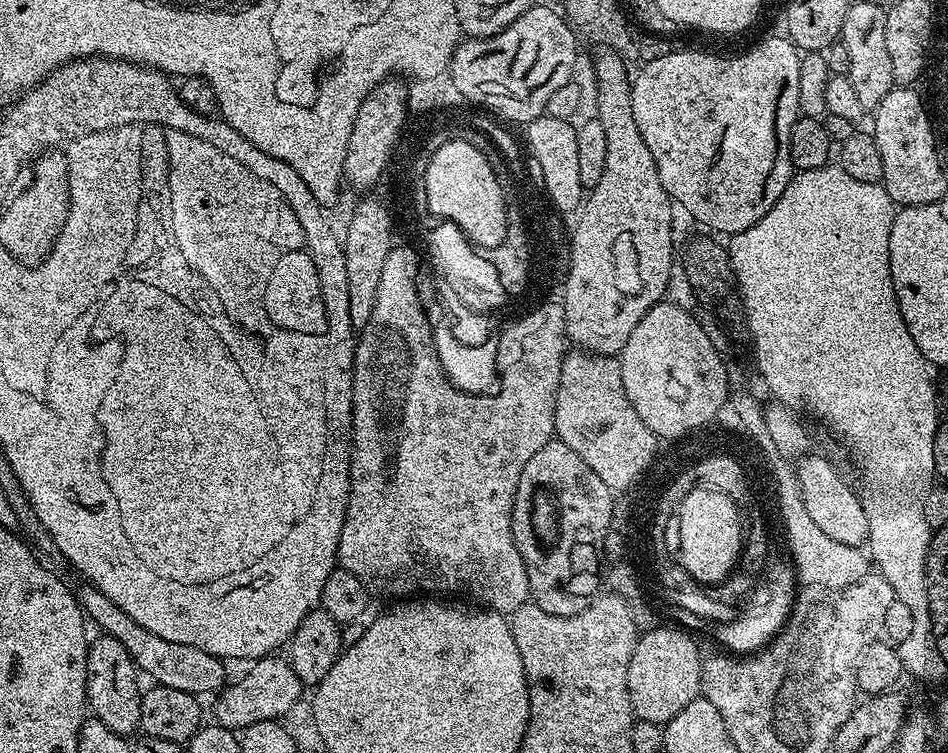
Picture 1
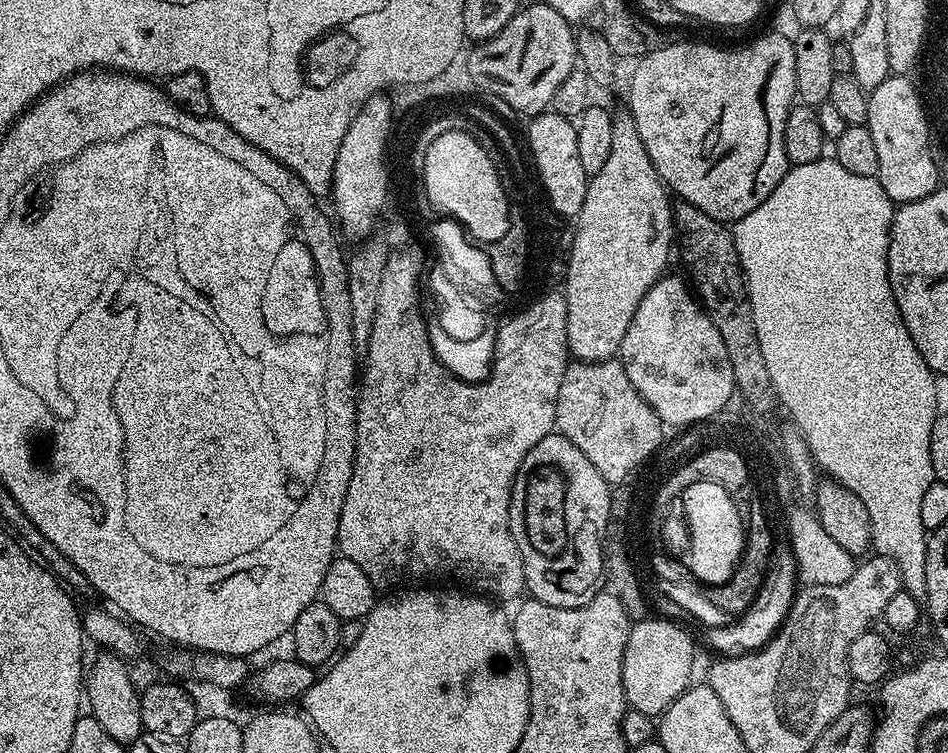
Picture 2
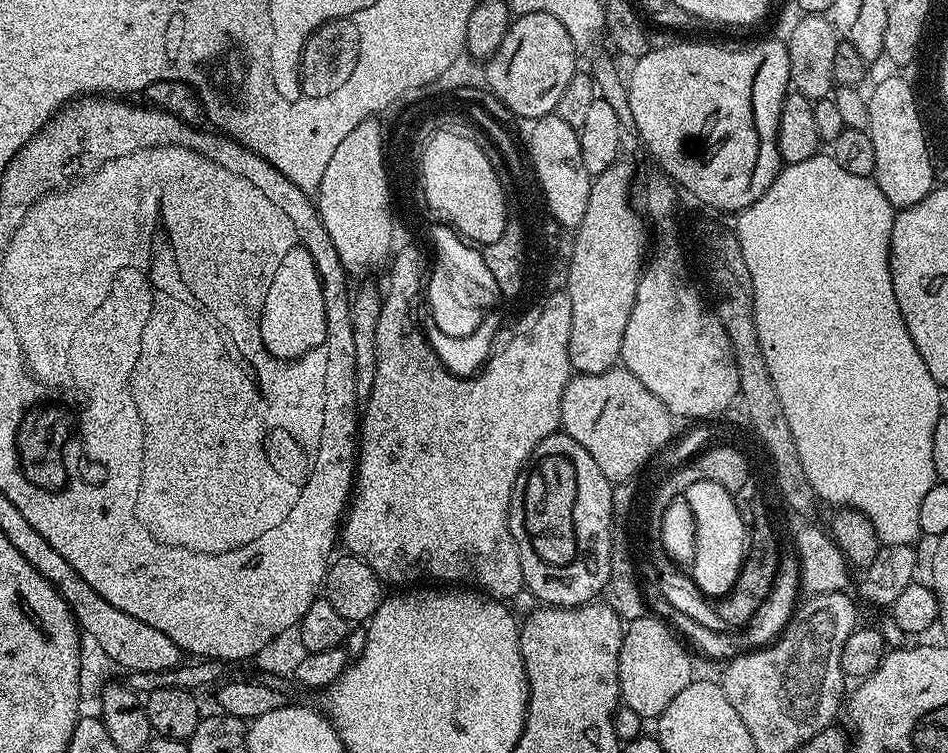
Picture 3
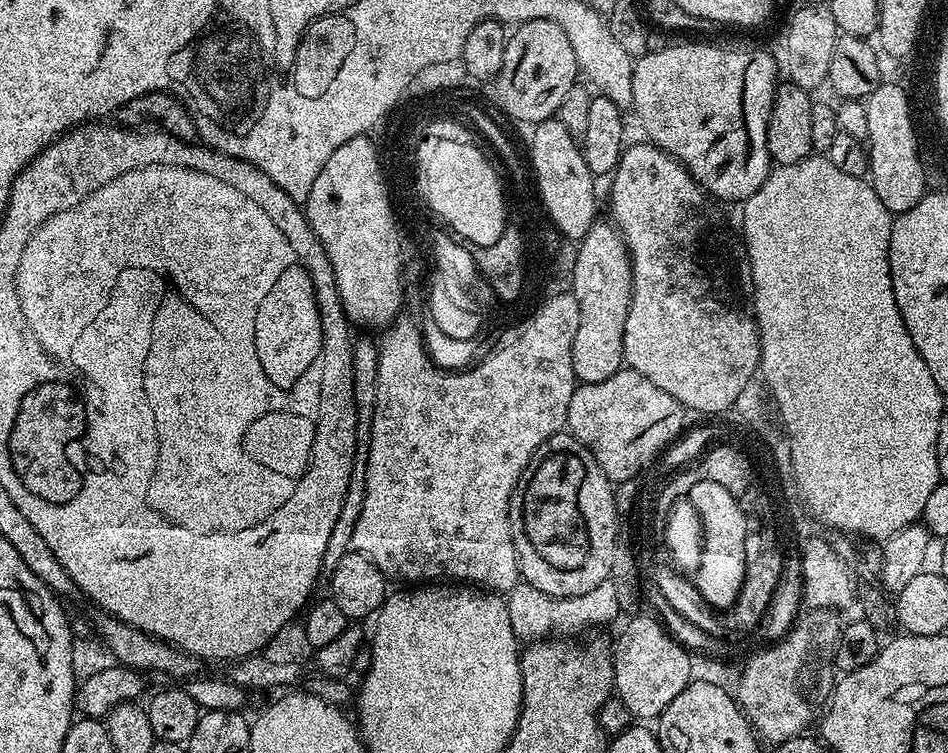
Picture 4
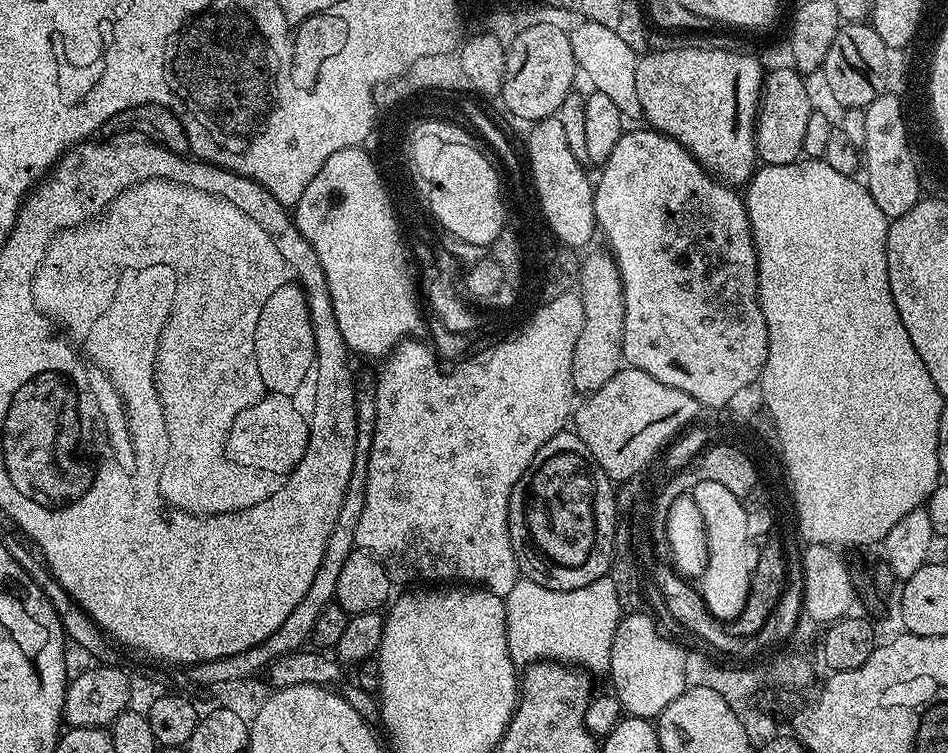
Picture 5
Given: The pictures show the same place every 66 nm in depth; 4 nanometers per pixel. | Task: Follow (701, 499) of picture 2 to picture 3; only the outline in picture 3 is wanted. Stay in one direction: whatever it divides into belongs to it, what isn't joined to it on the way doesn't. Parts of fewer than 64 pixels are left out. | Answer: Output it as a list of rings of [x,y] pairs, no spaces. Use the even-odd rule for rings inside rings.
[[[709,480],[694,482],[694,486],[687,488],[683,496],[688,500],[690,510],[693,511],[697,532],[697,542],[690,563],[691,580],[701,589],[705,597],[719,598],[722,596],[722,590],[727,592],[731,590],[730,582],[735,582],[743,565],[745,549],[749,541],[745,513],[738,510],[726,486],[718,482]]]

